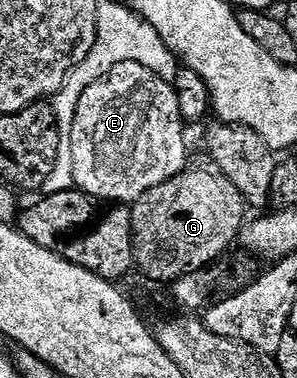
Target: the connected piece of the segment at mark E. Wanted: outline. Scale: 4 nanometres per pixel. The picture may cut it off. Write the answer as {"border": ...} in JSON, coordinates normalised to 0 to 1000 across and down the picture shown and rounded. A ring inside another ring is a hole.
{"border":[[[404,164],[377,177],[323,222],[283,233],[242,317],[242,392],[229,402],[236,450],[249,458],[246,489],[350,534],[444,540],[485,508],[579,476],[626,442],[626,344],[593,265],[582,225],[556,217],[485,169]]]}

